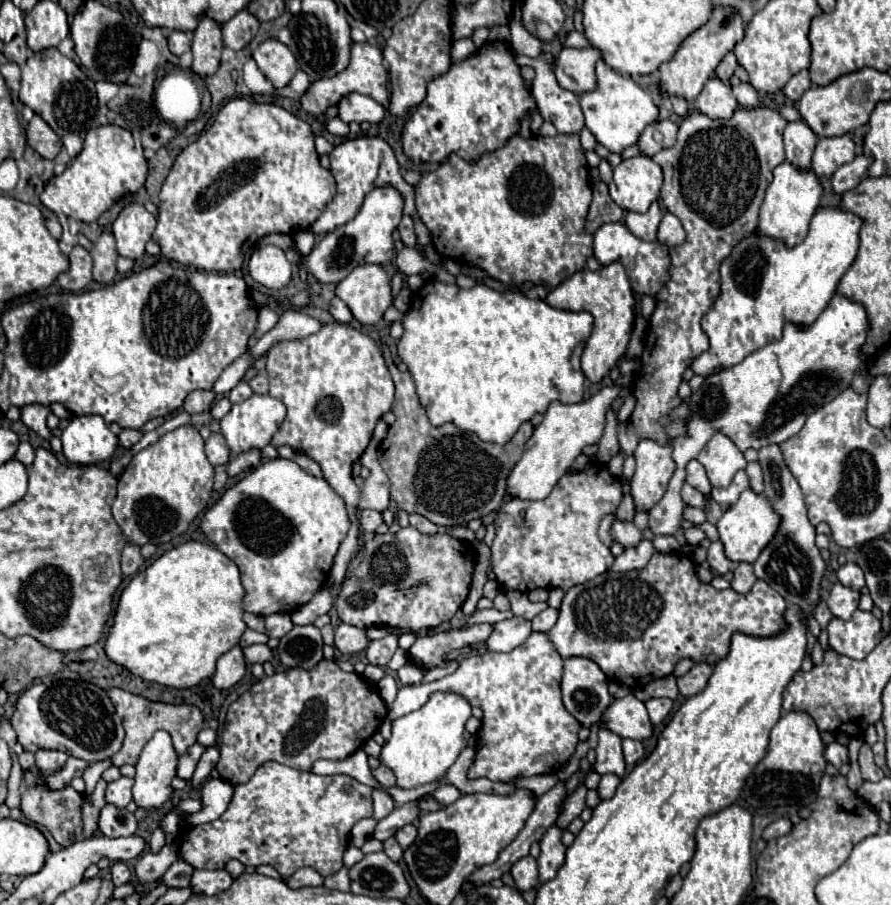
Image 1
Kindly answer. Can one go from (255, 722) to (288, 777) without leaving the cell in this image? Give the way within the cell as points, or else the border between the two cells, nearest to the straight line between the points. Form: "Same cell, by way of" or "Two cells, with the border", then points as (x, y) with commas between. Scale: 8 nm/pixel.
Two cells, with the border (254, 774), (261, 764), (268, 761), (279, 762), (279, 764), (290, 766), (295, 768), (295, 770), (311, 771)

